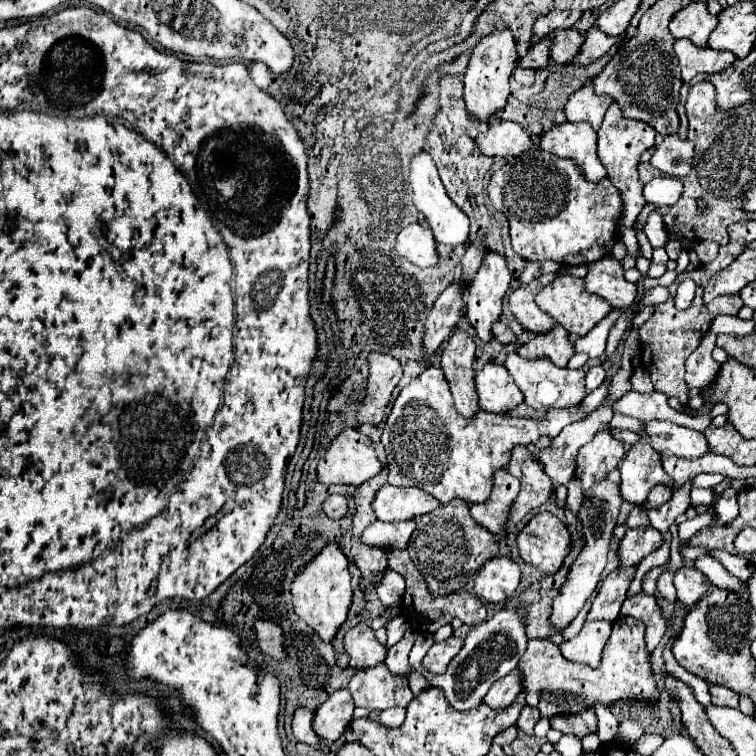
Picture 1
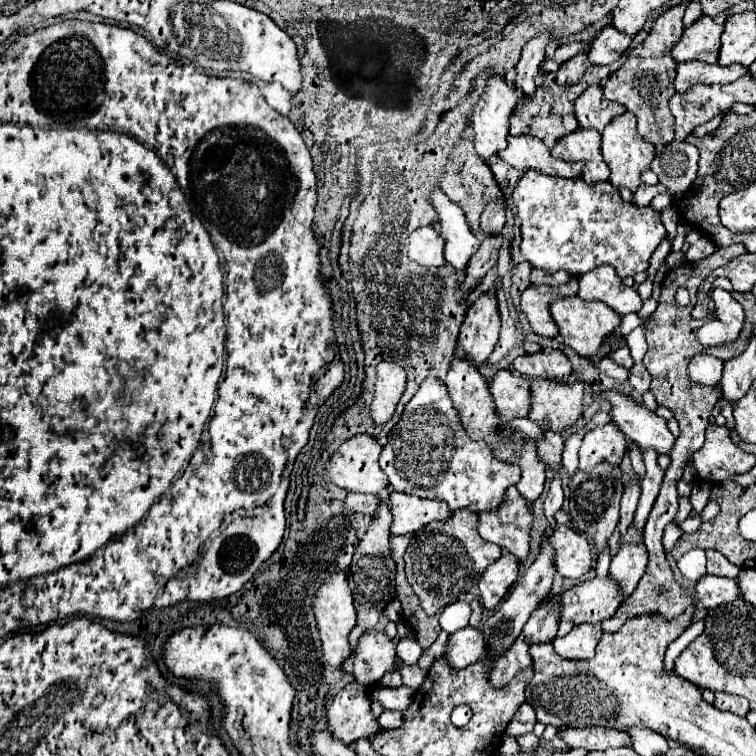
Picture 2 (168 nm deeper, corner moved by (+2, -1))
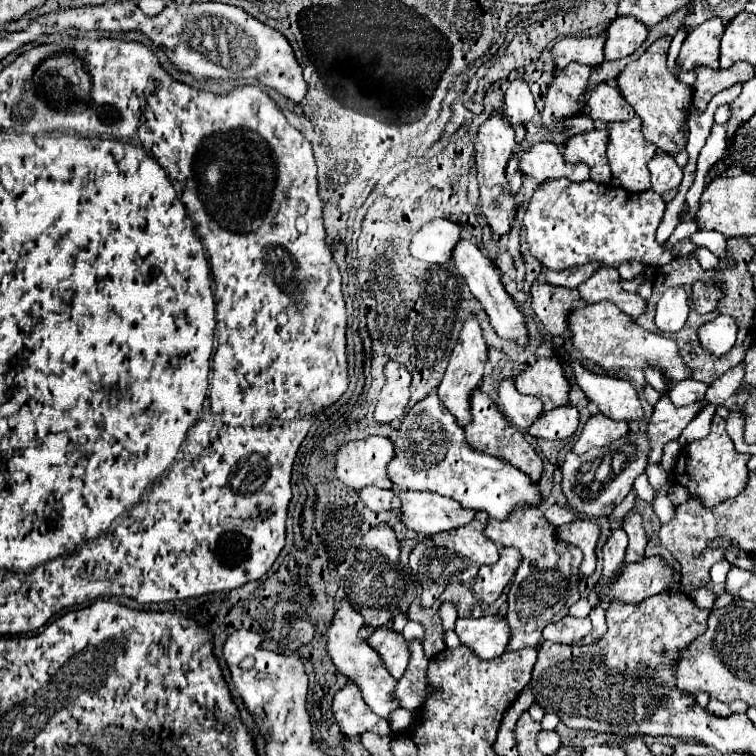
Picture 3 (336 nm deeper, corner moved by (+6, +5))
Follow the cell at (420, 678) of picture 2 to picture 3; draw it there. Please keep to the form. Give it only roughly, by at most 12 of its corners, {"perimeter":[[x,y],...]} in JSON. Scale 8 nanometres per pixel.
{"perimeter":[[379,628],[367,638],[399,680],[411,656],[407,640]]}

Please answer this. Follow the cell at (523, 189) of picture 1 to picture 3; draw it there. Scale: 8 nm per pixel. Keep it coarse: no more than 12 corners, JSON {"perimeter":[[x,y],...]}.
{"perimeter":[[547,180],[525,214],[549,270],[663,266],[653,190]]}

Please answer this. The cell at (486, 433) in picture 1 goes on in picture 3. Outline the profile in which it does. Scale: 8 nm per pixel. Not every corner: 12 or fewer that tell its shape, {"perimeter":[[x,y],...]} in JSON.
{"perimeter":[[429,394],[407,410],[387,472],[505,520],[537,484],[473,450]]}

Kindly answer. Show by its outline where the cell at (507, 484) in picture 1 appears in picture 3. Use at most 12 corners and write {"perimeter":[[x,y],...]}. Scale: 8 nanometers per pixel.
{"perimeter":[[535,506],[485,536],[523,554],[507,650],[537,646],[581,596],[583,552]]}

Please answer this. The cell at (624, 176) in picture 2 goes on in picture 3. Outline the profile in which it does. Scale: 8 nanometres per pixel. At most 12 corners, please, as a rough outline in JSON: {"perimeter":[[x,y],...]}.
{"perimeter":[[641,120],[613,122],[607,158],[629,192],[651,188],[647,164],[657,148]]}

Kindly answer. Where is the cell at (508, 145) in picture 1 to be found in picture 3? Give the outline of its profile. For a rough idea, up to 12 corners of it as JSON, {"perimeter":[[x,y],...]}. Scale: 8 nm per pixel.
{"perimeter":[[539,142],[517,152],[521,172],[539,184],[589,180],[589,168],[565,162],[559,146]]}

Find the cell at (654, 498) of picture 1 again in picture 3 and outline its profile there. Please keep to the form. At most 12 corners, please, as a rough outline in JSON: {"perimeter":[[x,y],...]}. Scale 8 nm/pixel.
{"perimeter":[[661,396],[649,422],[649,462],[657,464],[663,446],[677,440],[707,400],[675,406]]}

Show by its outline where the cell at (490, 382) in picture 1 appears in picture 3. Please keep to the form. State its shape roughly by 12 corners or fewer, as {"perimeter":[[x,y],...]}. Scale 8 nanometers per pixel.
{"perimeter":[[513,380],[497,392],[505,416],[527,430],[543,412],[541,400],[523,396]]}

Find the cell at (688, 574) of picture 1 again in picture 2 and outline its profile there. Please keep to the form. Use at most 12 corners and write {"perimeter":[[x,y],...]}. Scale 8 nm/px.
{"perimeter":[[705,574],[695,582],[701,606],[715,608],[739,598],[733,578]]}

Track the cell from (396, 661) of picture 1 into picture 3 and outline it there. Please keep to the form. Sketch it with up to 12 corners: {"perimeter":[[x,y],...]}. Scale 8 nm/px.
{"perimeter":[[343,600],[327,632],[327,650],[367,706],[389,720],[401,708],[397,680],[365,638]]}

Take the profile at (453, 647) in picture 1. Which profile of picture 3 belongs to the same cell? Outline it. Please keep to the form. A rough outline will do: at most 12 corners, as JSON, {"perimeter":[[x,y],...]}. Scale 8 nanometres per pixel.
{"perimeter":[[501,616],[459,618],[461,644],[483,660],[501,656],[511,638]]}

